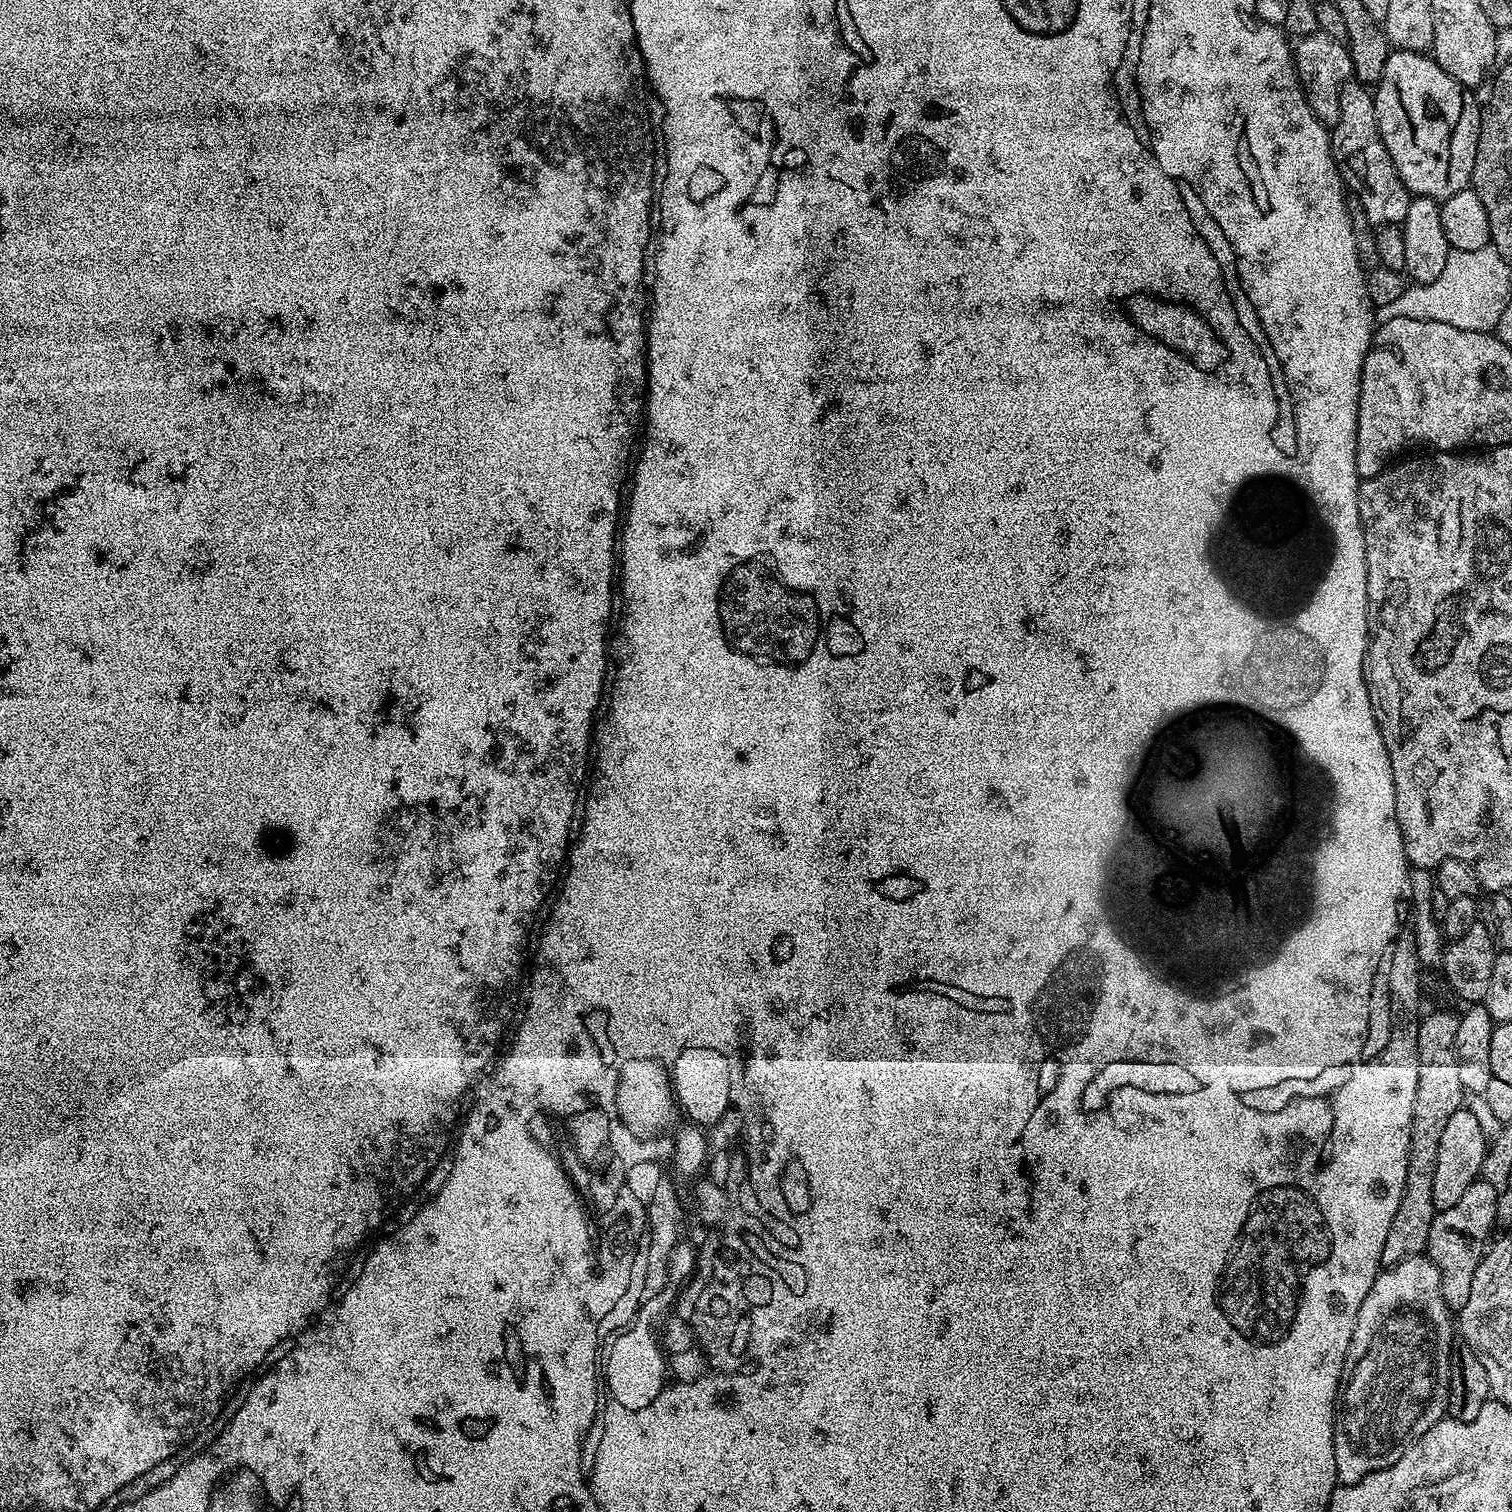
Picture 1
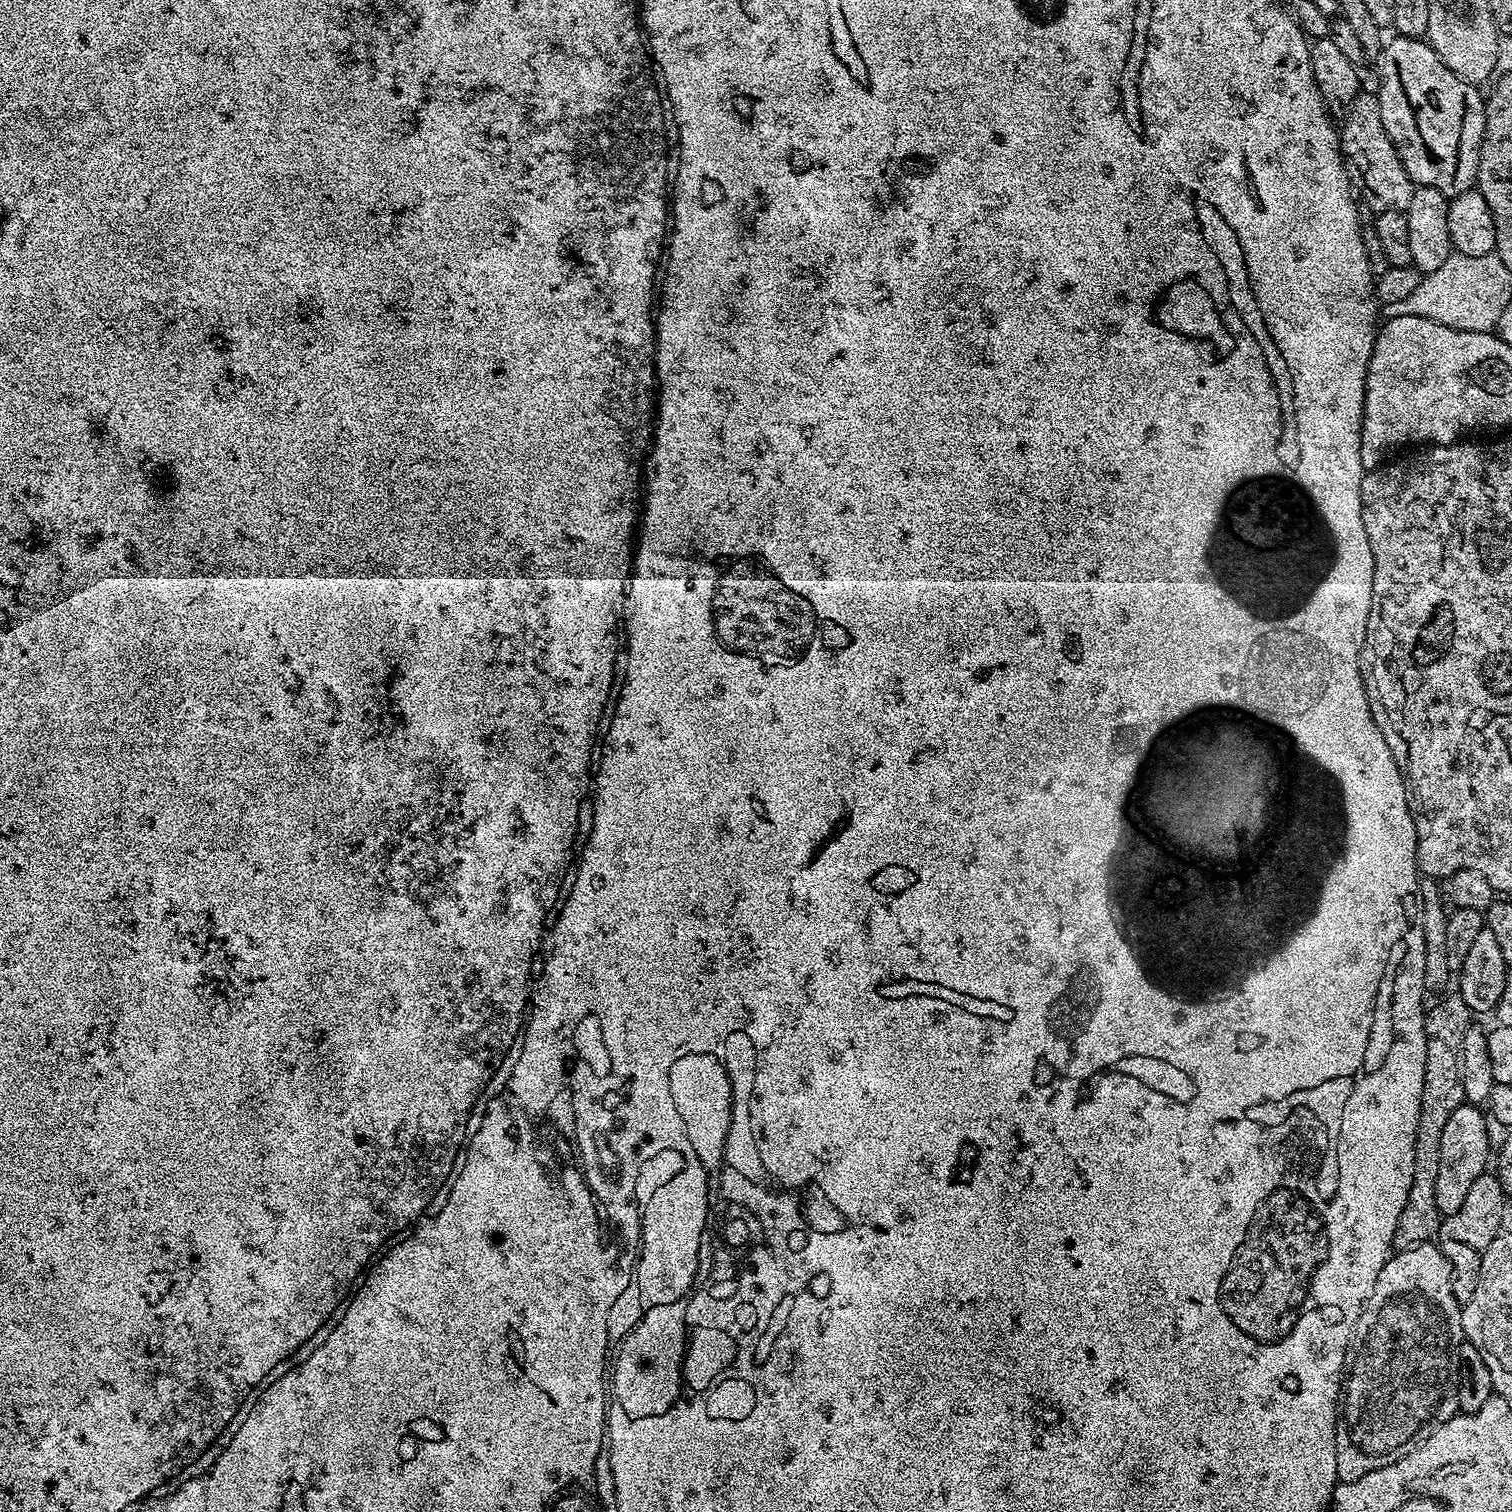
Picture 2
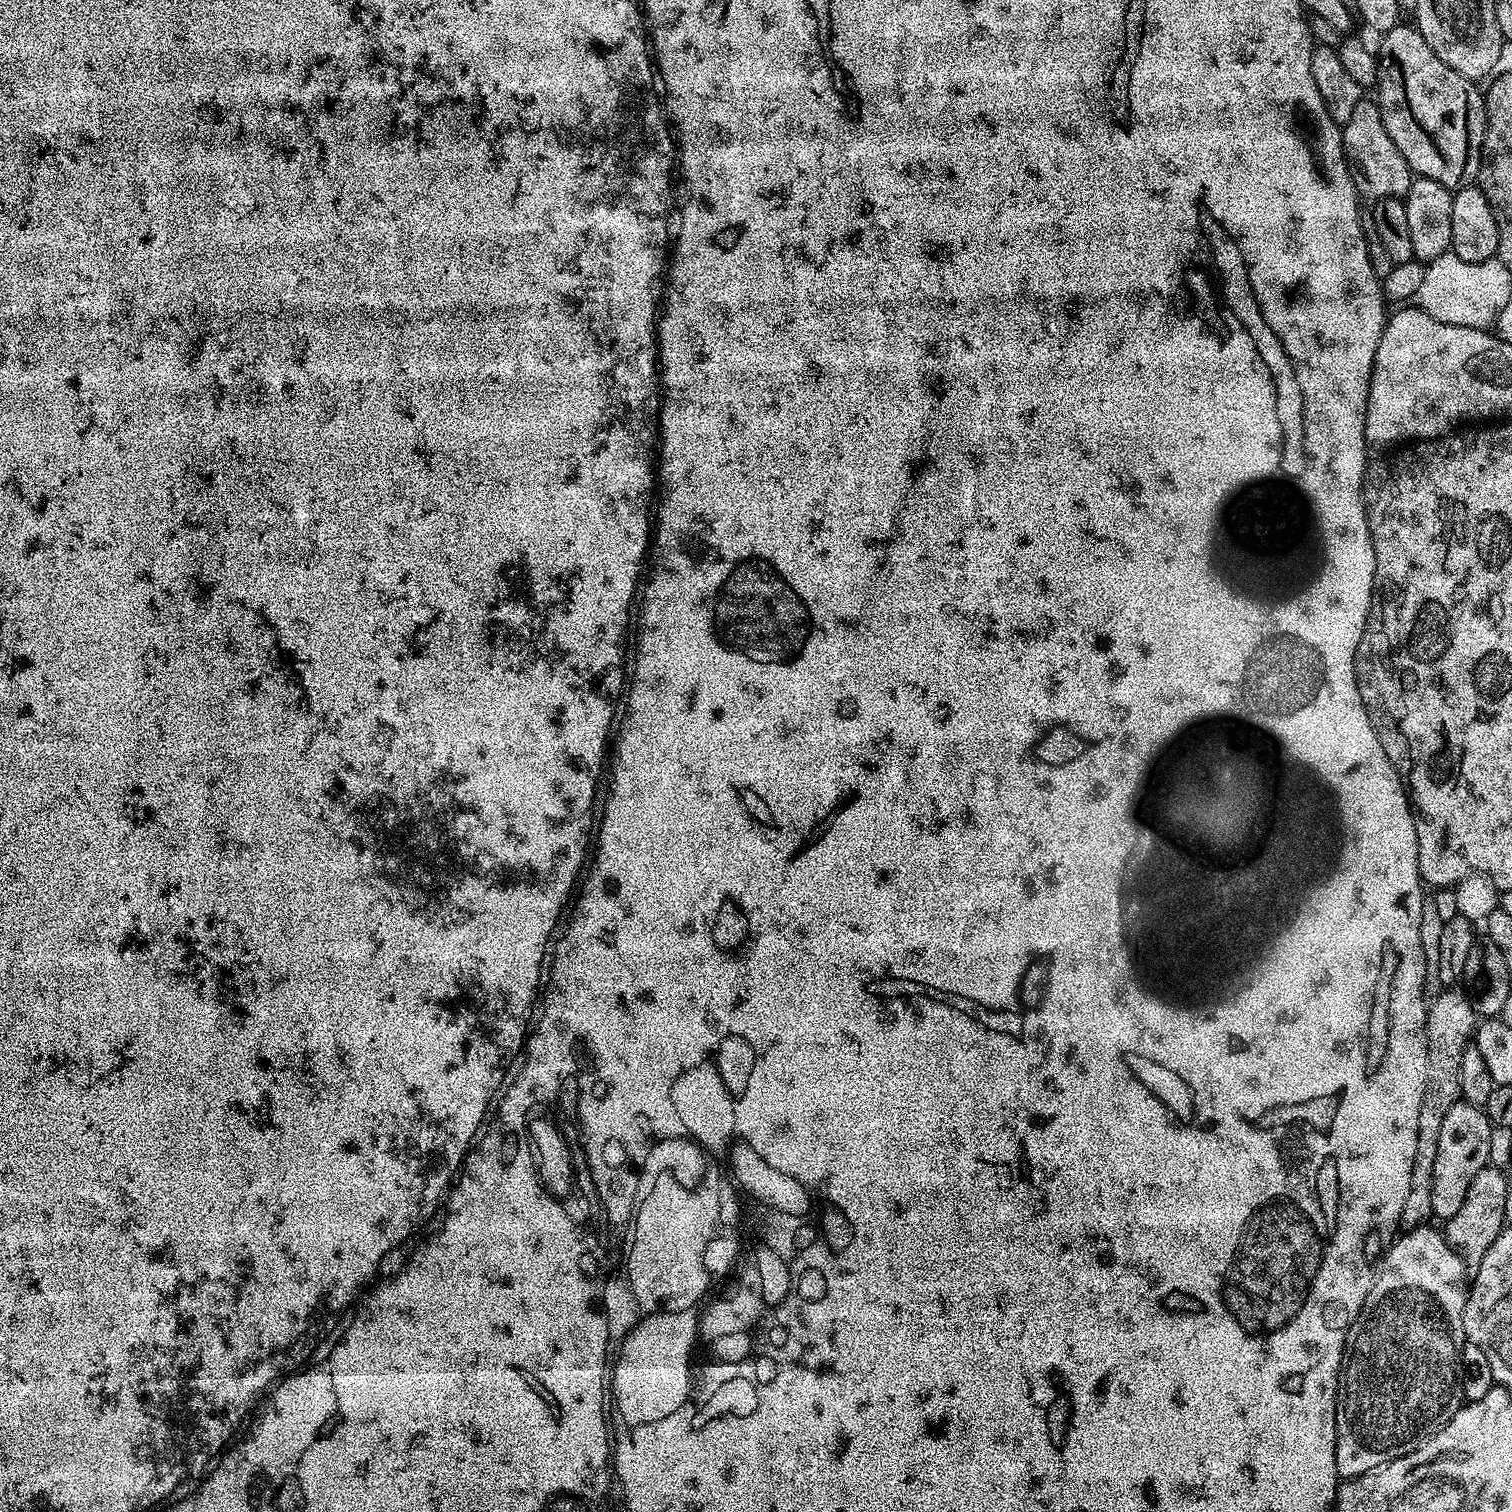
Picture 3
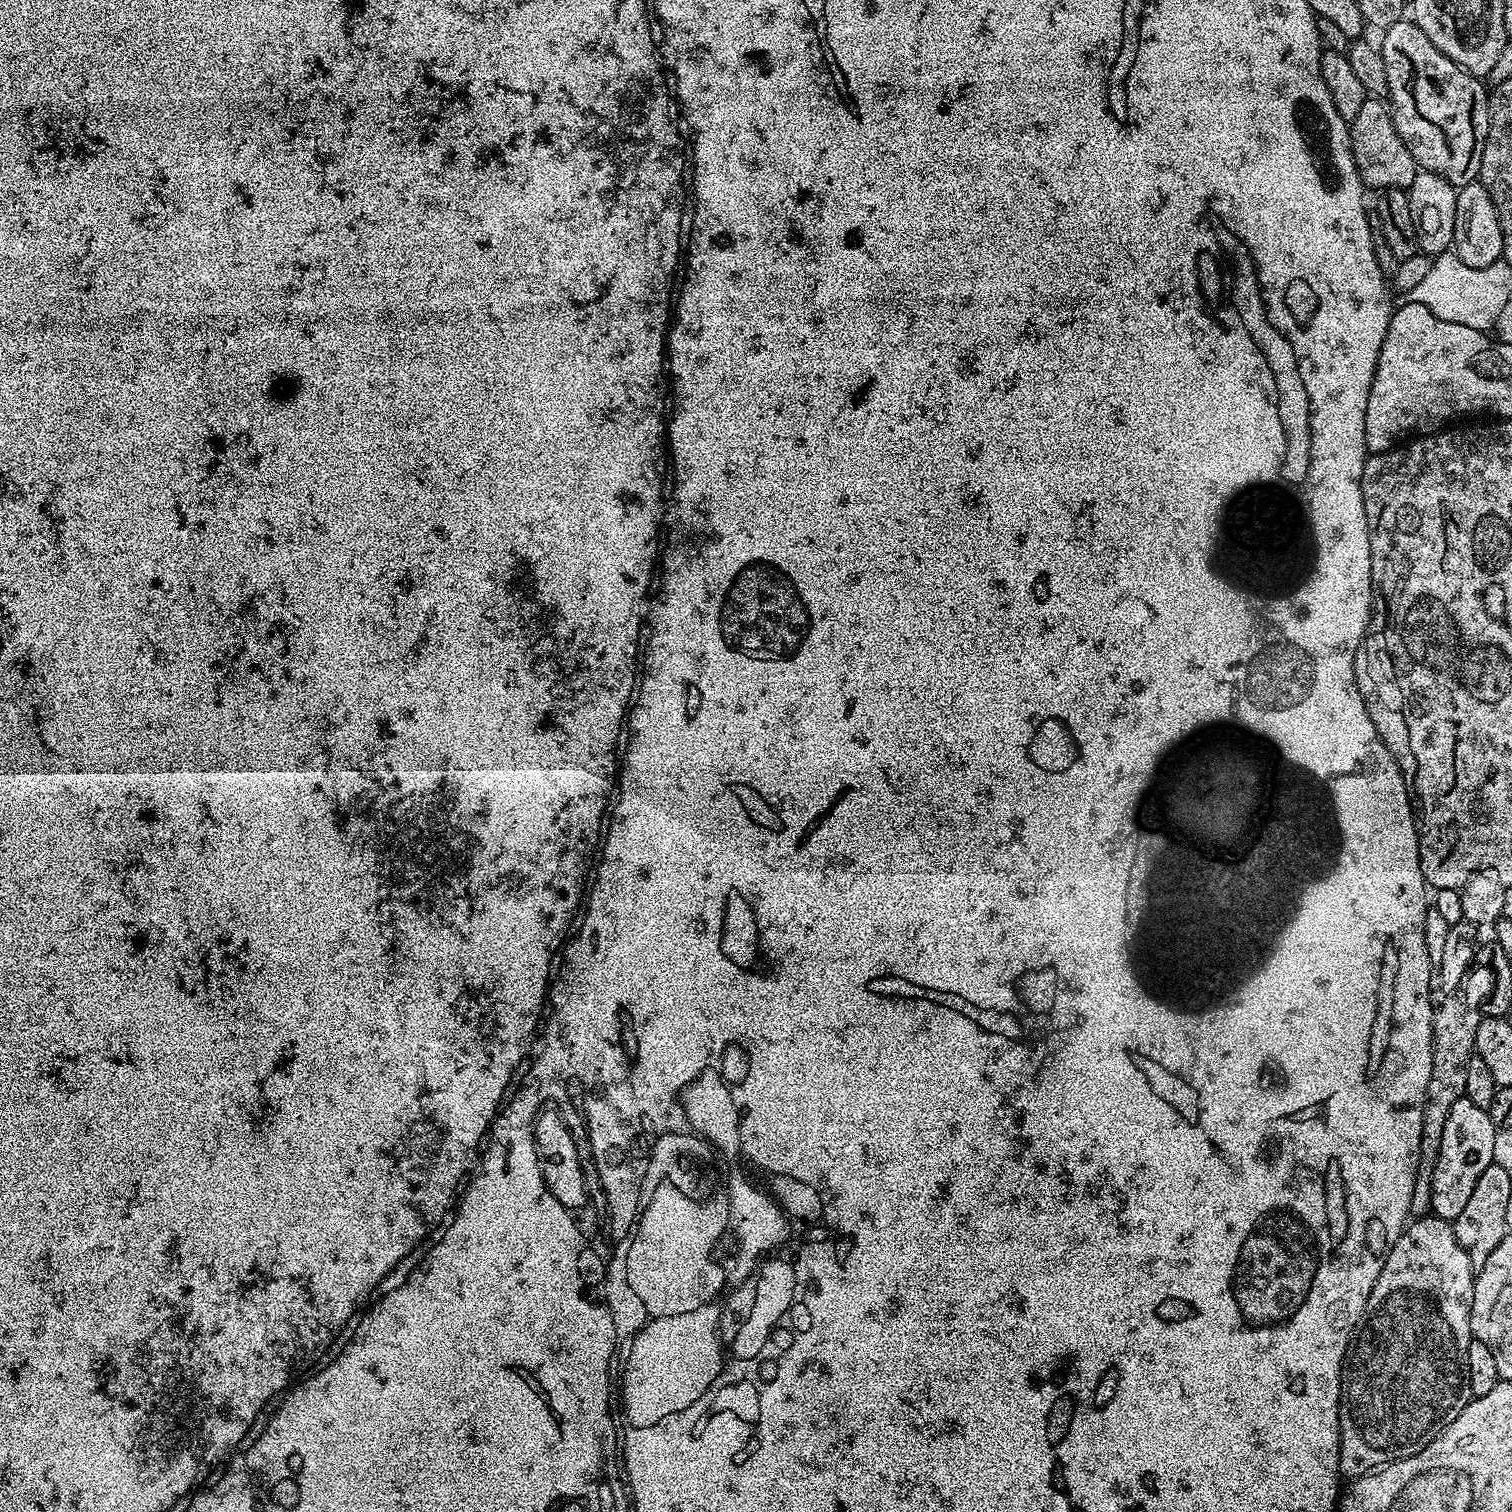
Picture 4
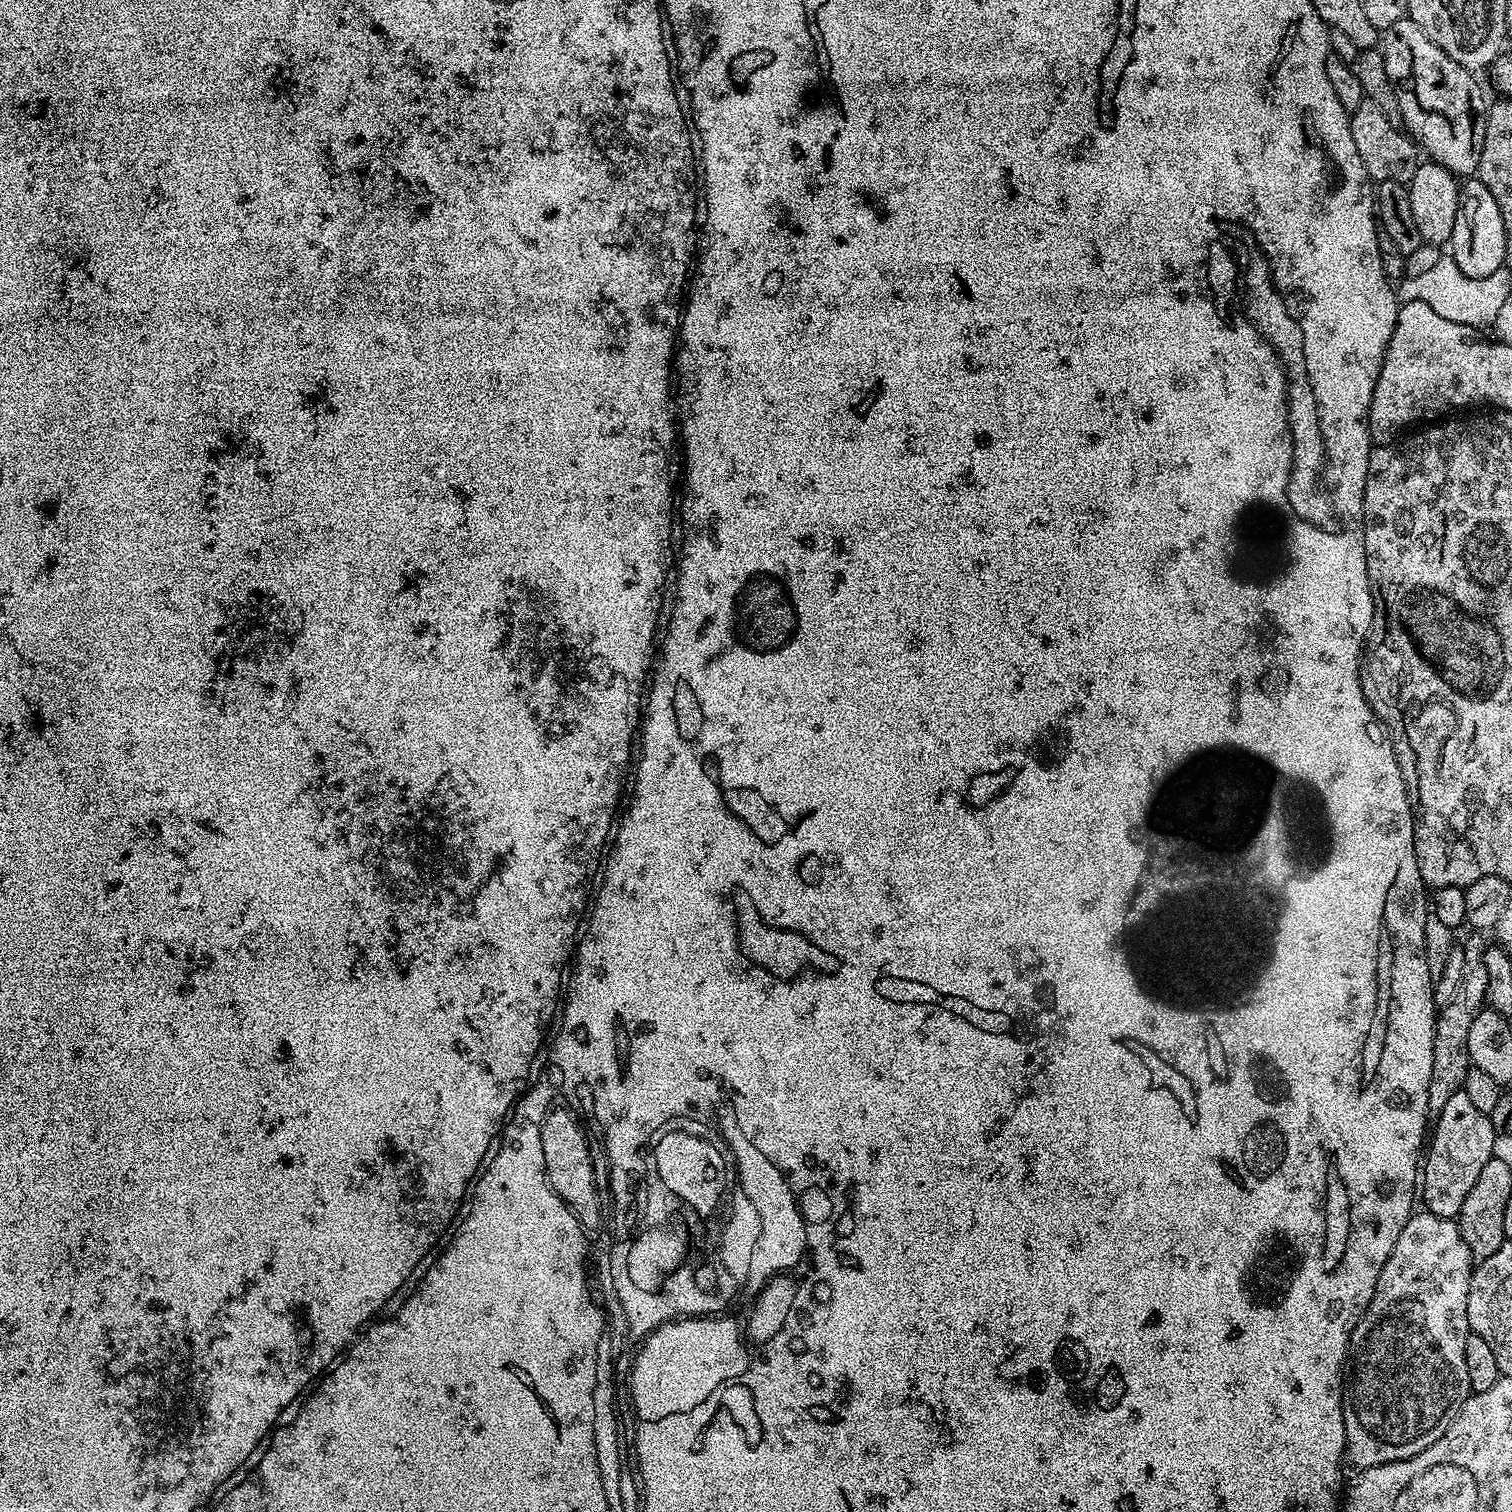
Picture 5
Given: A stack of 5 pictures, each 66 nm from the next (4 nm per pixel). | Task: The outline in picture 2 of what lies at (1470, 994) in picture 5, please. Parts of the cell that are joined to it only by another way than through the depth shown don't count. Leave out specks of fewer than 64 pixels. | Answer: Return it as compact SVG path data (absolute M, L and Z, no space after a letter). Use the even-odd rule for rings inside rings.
M1455 1003L1436 1004L1433 1008L1431 1005L1424 1014L1426 1074L1418 1130L1414 1138L1414 1182L1410 1182L1410 1194L1406 1198L1406 1206L1402 1206L1402 1218L1398 1218L1392 1239L1392 1247L1396 1250L1429 1243L1440 1230L1442 1217L1434 1202L1434 1181L1438 1179L1438 1158L1442 1158L1442 1130L1450 1114L1465 1103L1460 1081L1460 1047L1466 1030L1474 1024L1474 1013L1464 1003Z

